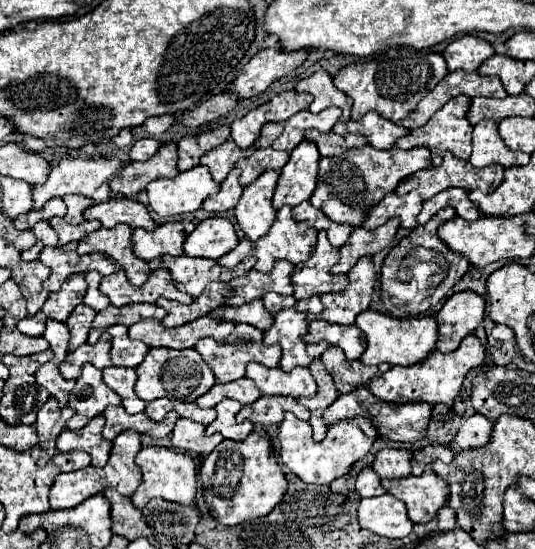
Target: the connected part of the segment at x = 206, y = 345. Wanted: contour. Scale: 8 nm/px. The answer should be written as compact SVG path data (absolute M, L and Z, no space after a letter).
M237 324L235 332L231 332L231 336L221 342L213 340L213 338L203 338L197 342L195 350L203 356L207 366L213 370L217 382L223 382L223 384L245 376L247 362L259 362L267 368L275 368L275 366L279 366L279 360L281 360L281 346L265 346L263 332L251 324Z

